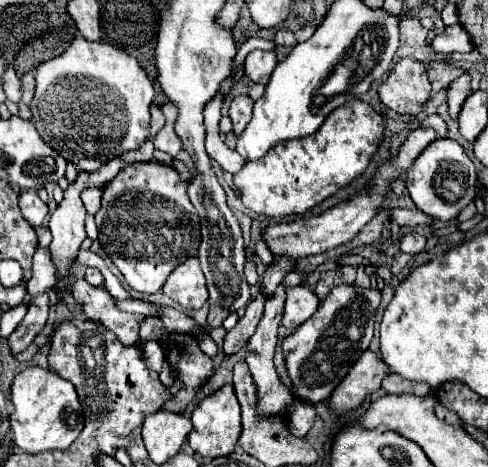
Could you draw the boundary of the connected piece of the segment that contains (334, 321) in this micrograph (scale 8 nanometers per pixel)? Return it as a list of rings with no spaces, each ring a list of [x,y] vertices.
[[[356,285],[334,287],[330,295],[320,301],[316,315],[284,339],[282,353],[286,371],[292,381],[294,393],[302,401],[314,405],[324,403],[336,389],[336,385],[348,375],[350,367],[356,363],[360,353],[366,351],[370,345],[378,303],[378,289],[362,289]]]

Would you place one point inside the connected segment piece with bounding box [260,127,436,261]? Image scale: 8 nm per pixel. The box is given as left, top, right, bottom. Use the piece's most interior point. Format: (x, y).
(300, 238)

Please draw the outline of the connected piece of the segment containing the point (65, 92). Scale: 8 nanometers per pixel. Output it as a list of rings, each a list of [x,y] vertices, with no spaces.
[[[76,37],[72,41],[72,45],[60,55],[60,57],[54,57],[42,65],[38,65],[36,69],[36,93],[34,93],[34,99],[30,103],[30,109],[32,109],[32,119],[34,119],[34,125],[40,133],[40,137],[58,153],[62,155],[66,161],[74,163],[76,167],[80,167],[82,171],[96,171],[98,167],[102,167],[104,163],[108,163],[110,159],[114,159],[116,155],[122,155],[124,151],[132,151],[132,149],[138,149],[148,137],[150,137],[150,103],[154,99],[154,87],[152,87],[152,81],[146,77],[144,69],[138,65],[138,61],[130,55],[126,55],[124,51],[108,45],[108,43],[92,43],[92,41],[86,41],[82,37]]]

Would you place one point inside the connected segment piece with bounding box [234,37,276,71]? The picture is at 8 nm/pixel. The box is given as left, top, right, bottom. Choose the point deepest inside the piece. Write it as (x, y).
(255, 43)

